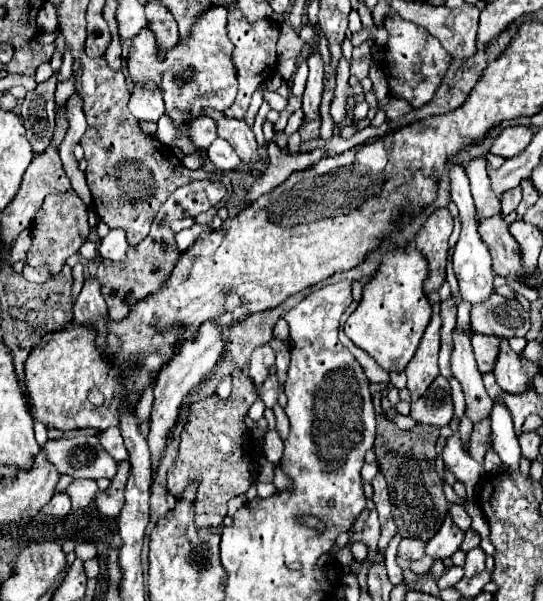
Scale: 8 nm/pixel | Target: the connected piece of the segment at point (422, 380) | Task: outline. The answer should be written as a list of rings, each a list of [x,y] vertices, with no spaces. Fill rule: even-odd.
[[[440,302],[432,304],[432,320],[422,336],[422,342],[412,358],[412,362],[406,366],[408,376],[408,390],[412,394],[412,400],[416,396],[420,398],[426,388],[438,378],[438,352],[440,352],[440,330],[442,330],[442,318],[440,318]]]

